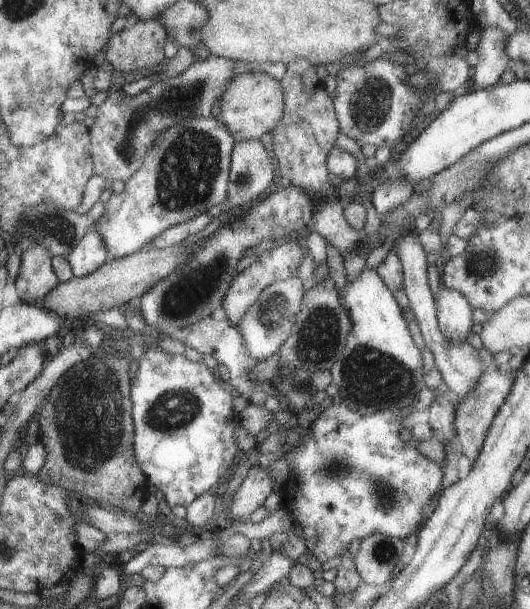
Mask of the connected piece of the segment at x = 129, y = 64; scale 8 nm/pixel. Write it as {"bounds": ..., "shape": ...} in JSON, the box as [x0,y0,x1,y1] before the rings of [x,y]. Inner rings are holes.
{"bounds":[105,19,169,73],"shape":[[[145,19],[113,35],[105,57],[107,63],[121,73],[155,69],[161,67],[165,59],[165,43],[169,43],[169,29],[157,19]]]}

